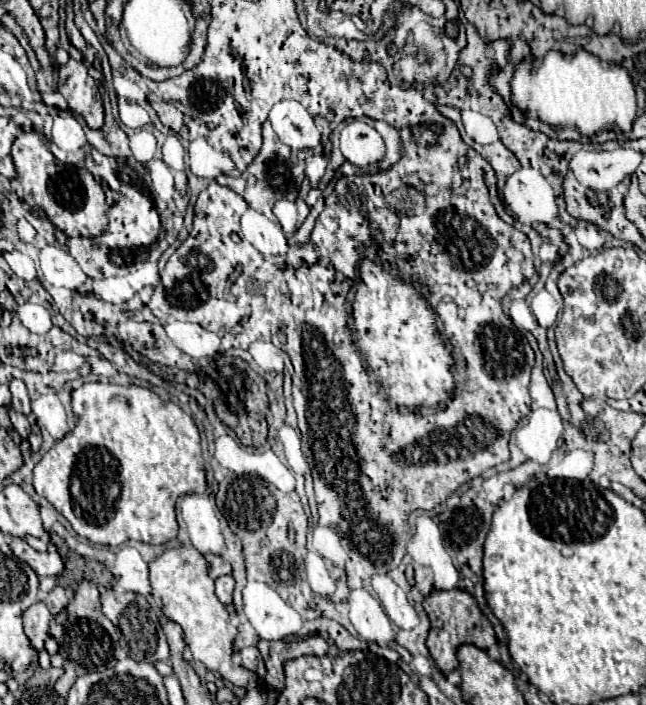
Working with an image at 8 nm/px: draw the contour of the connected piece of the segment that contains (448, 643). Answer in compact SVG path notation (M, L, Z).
M433 590L425 600L423 600L423 608L431 620L431 630L429 630L429 638L427 638L427 648L431 658L435 660L435 666L447 674L451 670L455 670L459 666L457 660L457 648L463 644L473 644L479 646L483 650L491 648L493 644L497 644L495 632L491 622L483 616L477 600L465 592L465 590L447 590L447 592L439 592Z

